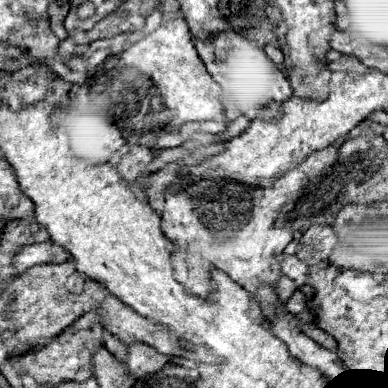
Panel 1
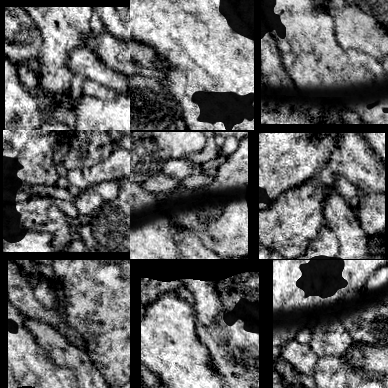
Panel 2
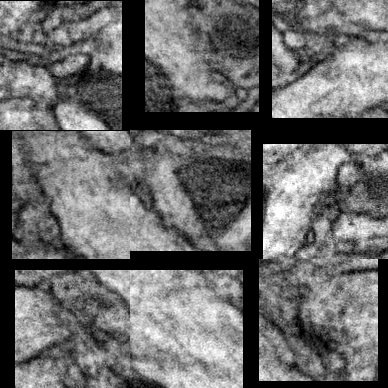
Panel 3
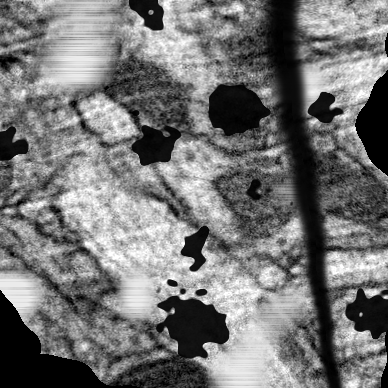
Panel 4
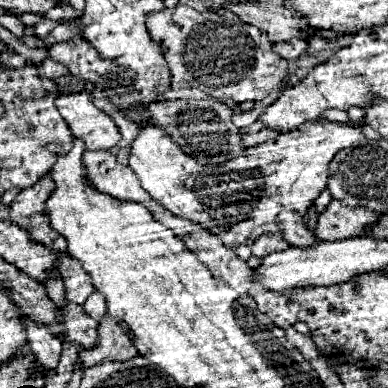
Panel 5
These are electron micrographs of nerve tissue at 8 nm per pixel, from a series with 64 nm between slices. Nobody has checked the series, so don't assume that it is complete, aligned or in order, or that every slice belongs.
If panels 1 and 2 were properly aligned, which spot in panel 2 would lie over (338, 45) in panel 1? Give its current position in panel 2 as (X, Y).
(94, 72)

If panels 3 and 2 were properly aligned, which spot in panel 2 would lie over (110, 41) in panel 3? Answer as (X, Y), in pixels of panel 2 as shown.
(124, 185)

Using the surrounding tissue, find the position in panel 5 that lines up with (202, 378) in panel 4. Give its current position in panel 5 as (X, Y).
(178, 387)

